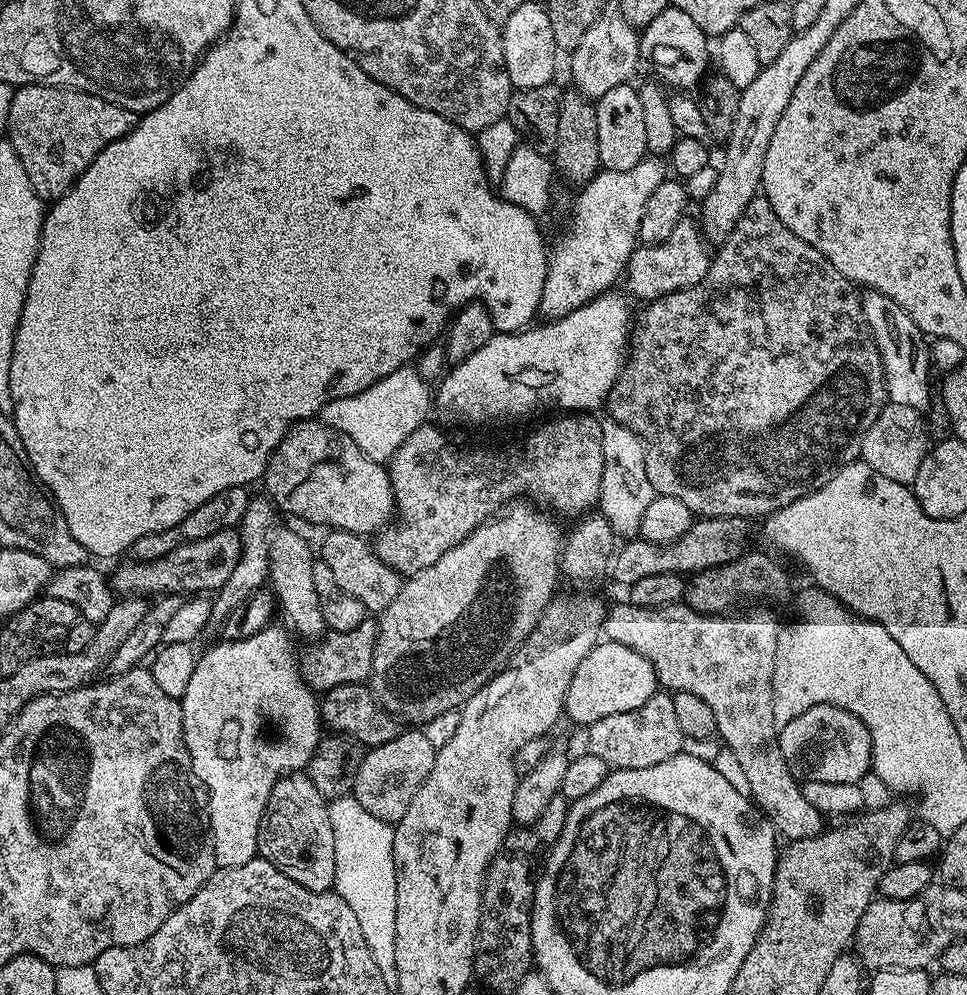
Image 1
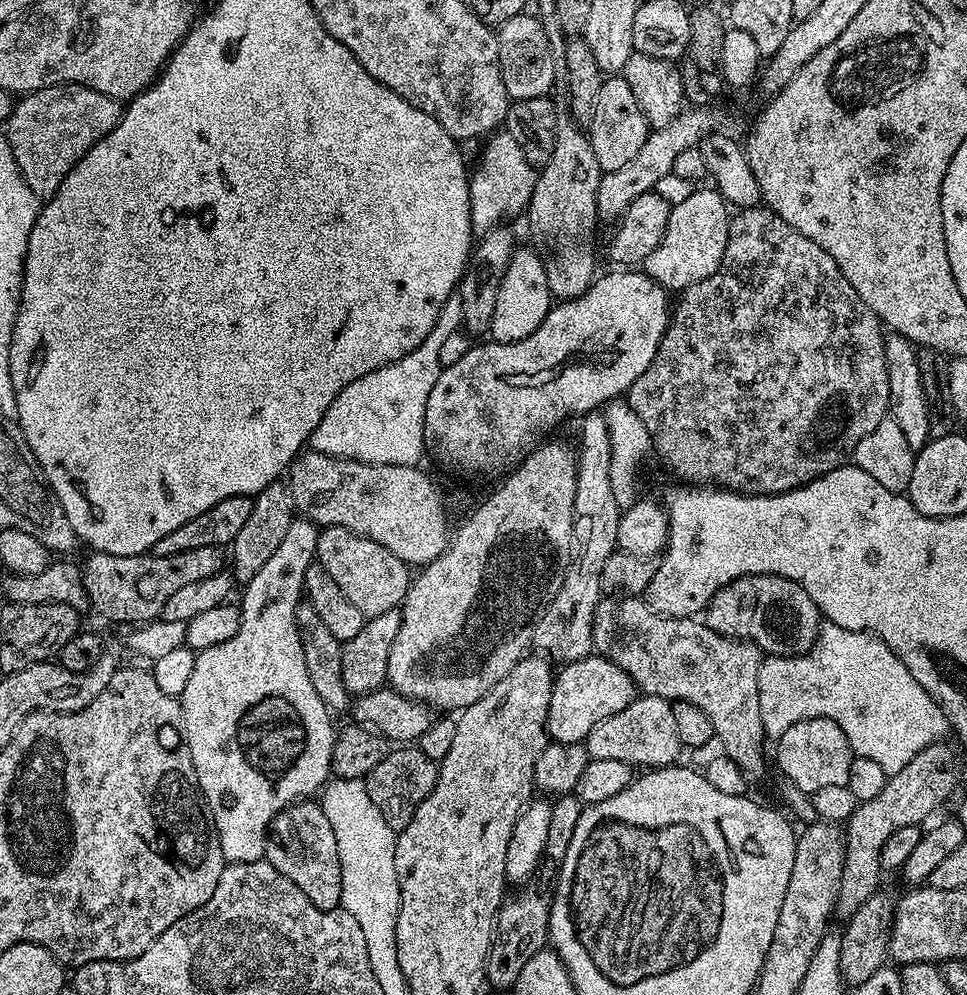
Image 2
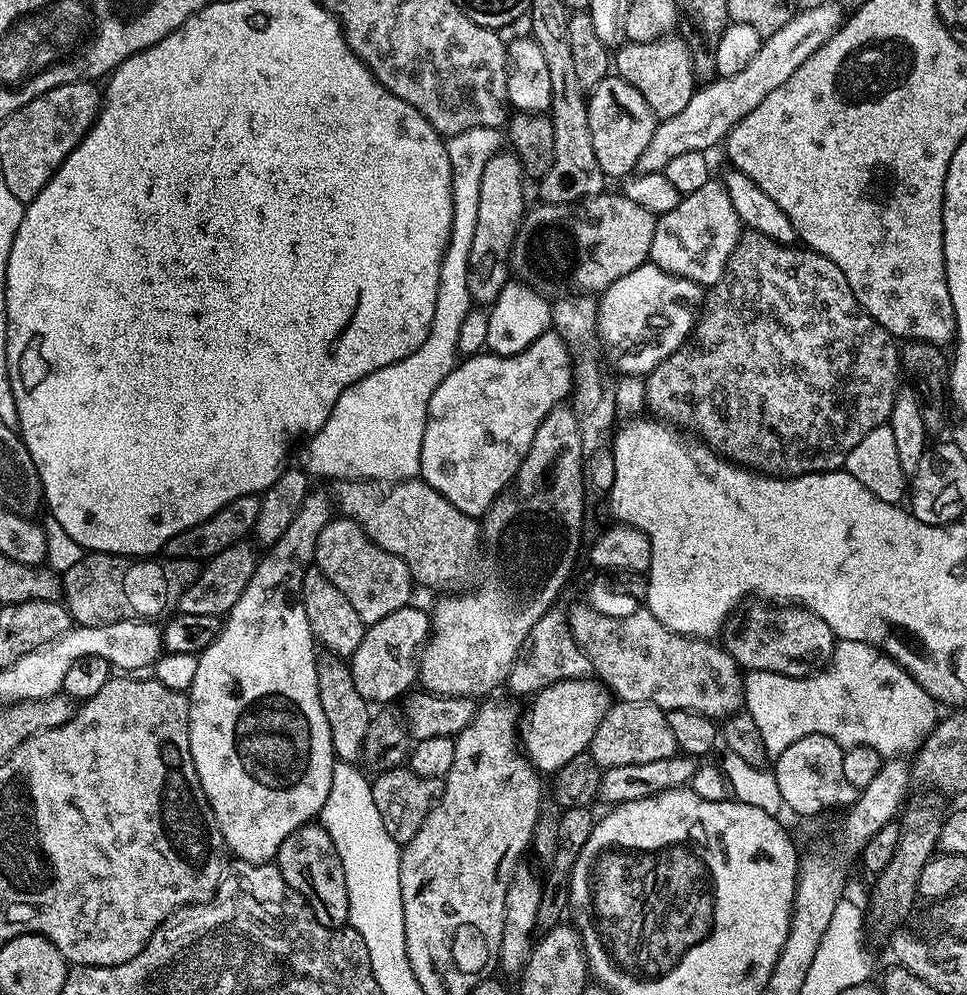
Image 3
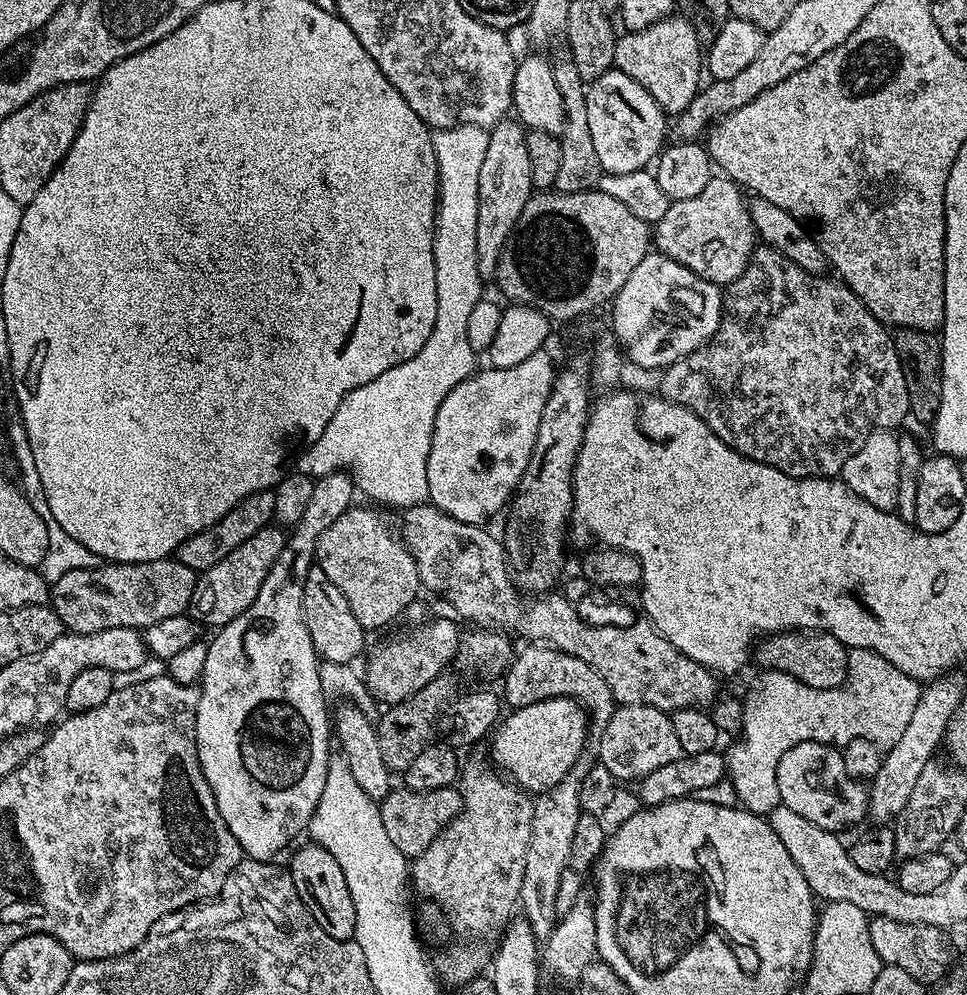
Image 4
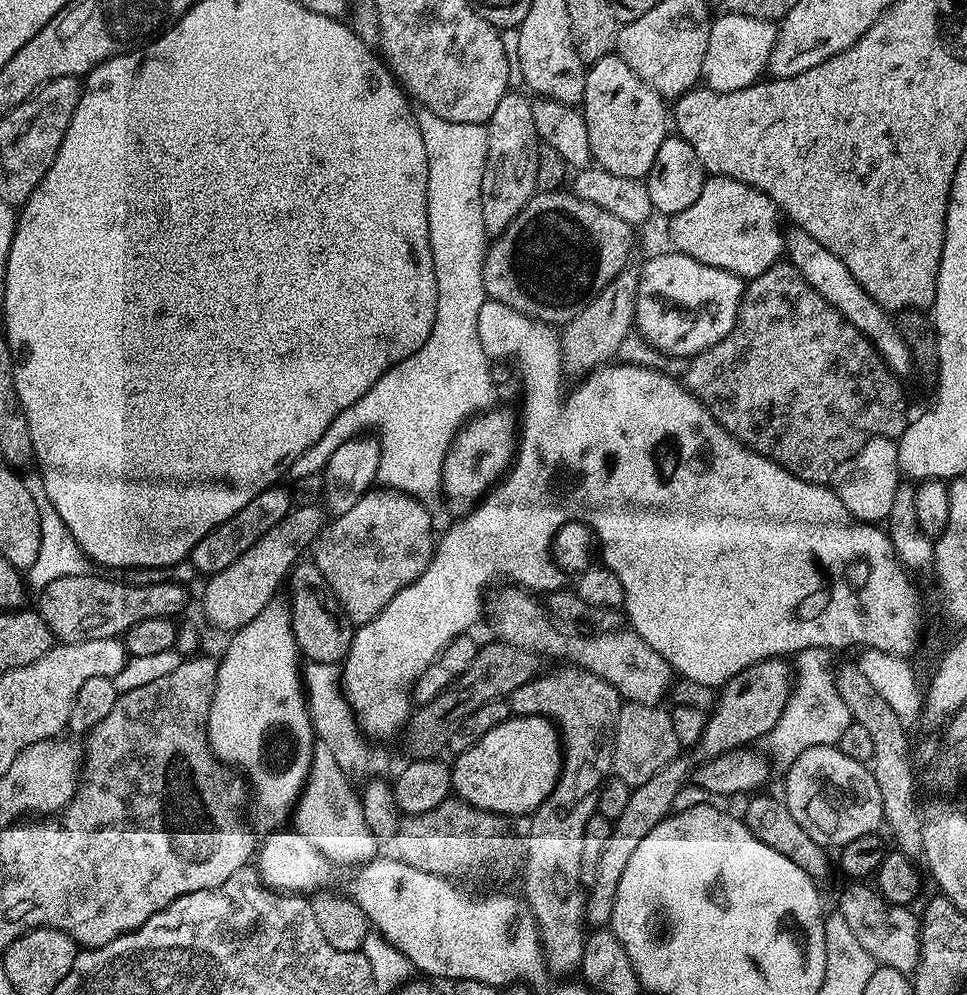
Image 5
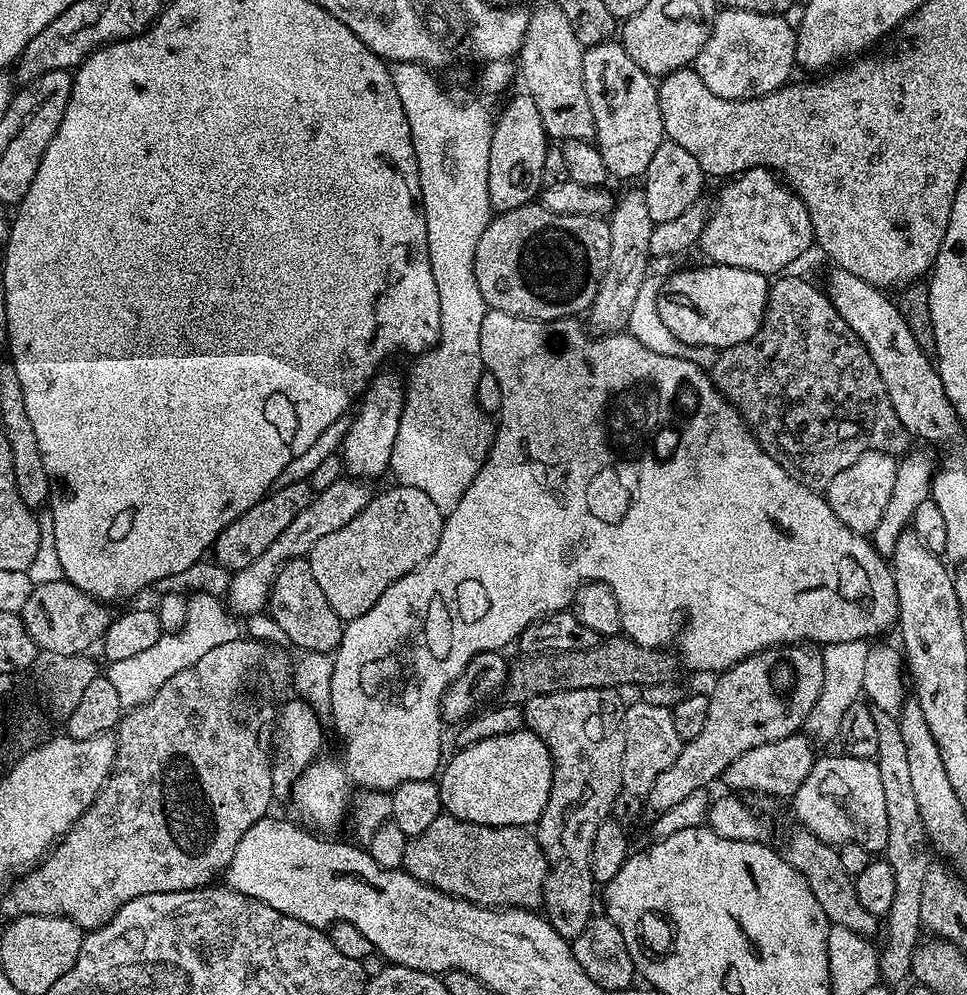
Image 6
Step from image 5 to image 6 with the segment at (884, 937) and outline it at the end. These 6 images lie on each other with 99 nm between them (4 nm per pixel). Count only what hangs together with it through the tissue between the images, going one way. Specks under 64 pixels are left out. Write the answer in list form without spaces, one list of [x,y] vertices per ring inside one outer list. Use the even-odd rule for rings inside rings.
[[[799,830],[788,840],[786,859],[804,875],[804,880],[810,886],[814,898],[818,898],[818,906],[827,914],[829,921],[838,926],[846,926],[846,930],[854,930],[859,936],[875,937],[878,918],[862,906],[858,900],[858,890],[853,876],[842,870],[842,858],[833,845],[807,830]]]

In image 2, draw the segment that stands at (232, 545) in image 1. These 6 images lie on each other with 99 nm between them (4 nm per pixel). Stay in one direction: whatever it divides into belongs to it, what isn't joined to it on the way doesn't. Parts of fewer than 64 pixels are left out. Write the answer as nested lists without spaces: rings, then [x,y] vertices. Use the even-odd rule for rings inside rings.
[[[198,546],[198,550],[186,550],[182,554],[170,554],[169,556],[153,556],[151,554],[115,556],[97,551],[93,551],[91,555],[92,557],[86,562],[83,561],[82,564],[89,605],[94,612],[96,608],[98,615],[105,616],[106,619],[113,620],[116,624],[128,624],[127,626],[137,623],[136,616],[144,616],[140,618],[155,617],[158,610],[163,609],[166,598],[170,598],[170,594],[175,594],[180,587],[186,586],[190,582],[199,582],[201,578],[210,578],[215,572],[221,571],[226,564],[225,553],[219,548],[210,546]]]

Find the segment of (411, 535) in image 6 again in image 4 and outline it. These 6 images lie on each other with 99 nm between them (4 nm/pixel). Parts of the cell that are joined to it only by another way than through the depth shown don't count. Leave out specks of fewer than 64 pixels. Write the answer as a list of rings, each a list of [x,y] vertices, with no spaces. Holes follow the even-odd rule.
[[[350,507],[342,518],[322,530],[314,564],[342,590],[342,598],[346,598],[354,618],[358,618],[358,626],[372,630],[384,628],[402,615],[422,592],[422,585],[418,566],[403,539],[392,533],[392,524],[379,507],[368,507],[372,508]]]

